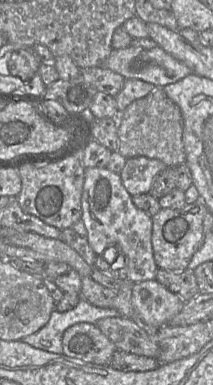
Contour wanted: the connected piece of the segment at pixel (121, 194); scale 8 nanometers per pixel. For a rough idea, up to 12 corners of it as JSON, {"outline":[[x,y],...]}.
{"outline":[[85,168],[88,243],[125,256],[129,282],[156,278],[152,217],[119,174]]}

